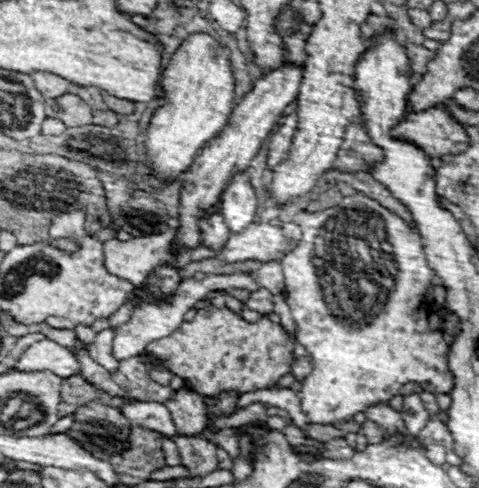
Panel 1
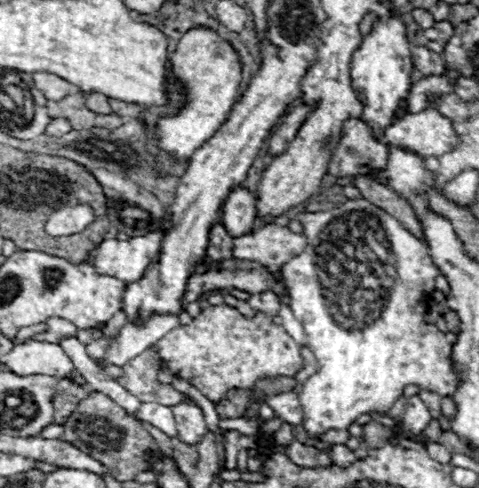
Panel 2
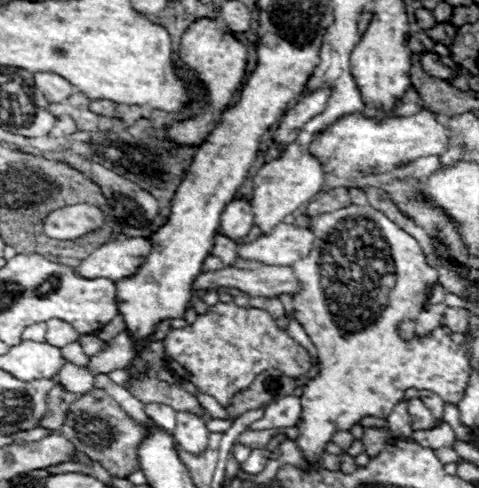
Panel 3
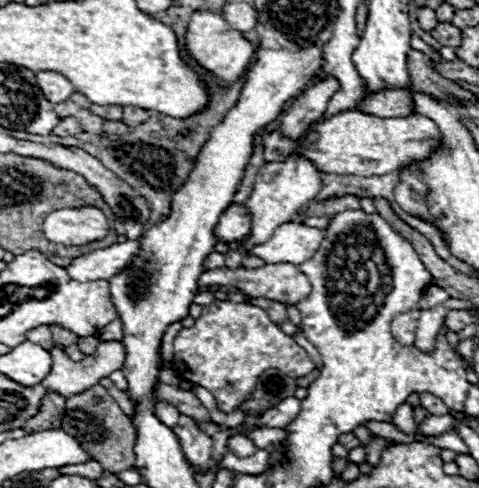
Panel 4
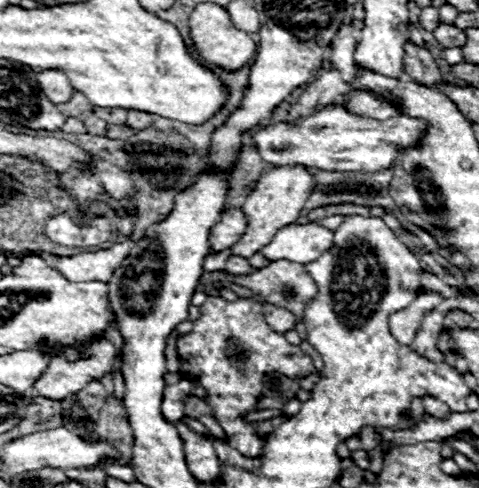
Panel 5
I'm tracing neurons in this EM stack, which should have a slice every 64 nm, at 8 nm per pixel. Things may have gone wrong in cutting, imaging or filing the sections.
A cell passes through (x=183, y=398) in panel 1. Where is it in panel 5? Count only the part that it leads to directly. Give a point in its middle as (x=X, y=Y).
(x=200, y=454)

